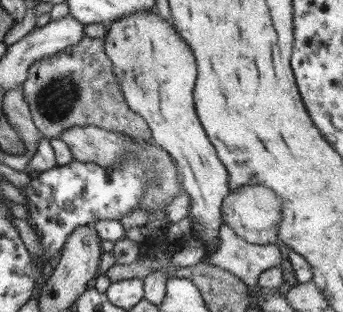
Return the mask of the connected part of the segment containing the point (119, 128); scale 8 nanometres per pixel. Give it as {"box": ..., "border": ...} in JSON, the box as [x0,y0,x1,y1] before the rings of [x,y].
{"box":[24,38,151,140],"border":[[[82,38],[75,46],[60,50],[54,57],[32,63],[24,82],[24,96],[34,125],[48,139],[74,126],[96,126],[134,138],[150,140],[151,131],[144,118],[126,104],[115,78],[112,62],[104,53],[102,38]]]}

